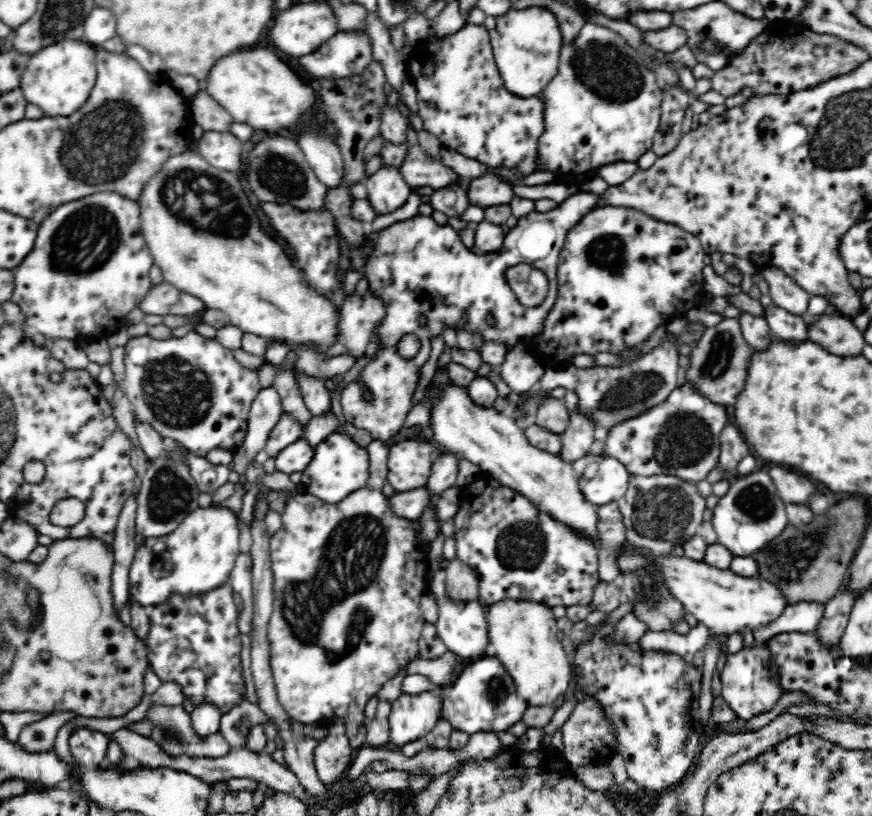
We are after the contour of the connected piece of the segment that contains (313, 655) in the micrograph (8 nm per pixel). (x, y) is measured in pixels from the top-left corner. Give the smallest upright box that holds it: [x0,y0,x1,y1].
[267,440,430,750]

